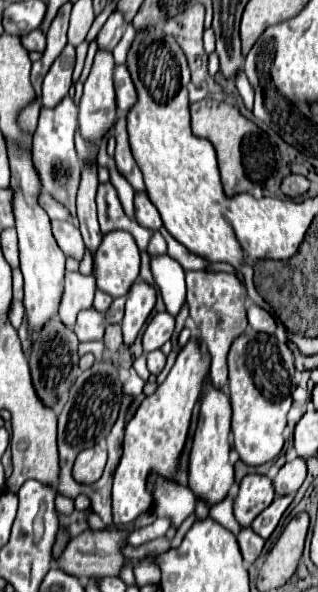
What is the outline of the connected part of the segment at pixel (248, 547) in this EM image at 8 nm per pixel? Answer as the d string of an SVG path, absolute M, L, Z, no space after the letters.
M249 526L247 528L241 528L241 532L239 532L237 538L239 538L243 560L245 560L247 566L251 566L257 560L257 556L261 554L261 550L265 546L265 540L259 534L255 534Z

